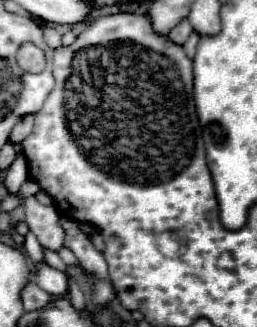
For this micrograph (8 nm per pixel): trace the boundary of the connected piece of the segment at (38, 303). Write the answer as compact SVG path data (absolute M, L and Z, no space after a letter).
M29 283L23 289L23 303L25 303L25 311L37 311L39 307L45 307L47 303L51 303L51 295L41 291L35 283Z

